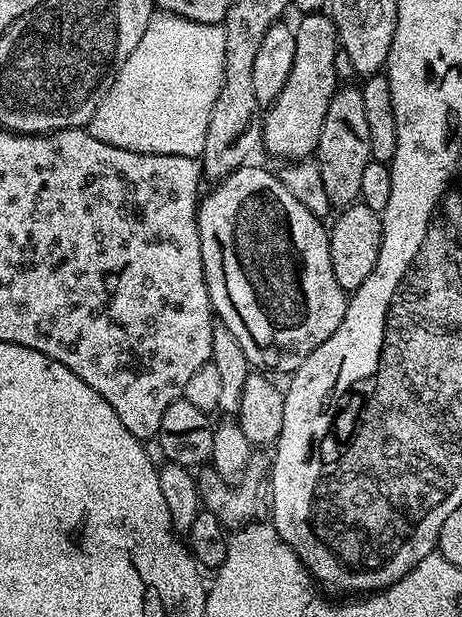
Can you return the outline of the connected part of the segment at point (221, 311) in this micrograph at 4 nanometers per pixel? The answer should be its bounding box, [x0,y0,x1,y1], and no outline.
[198,164,348,372]

